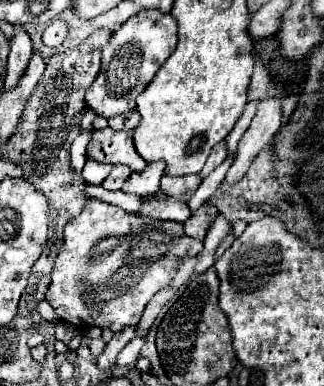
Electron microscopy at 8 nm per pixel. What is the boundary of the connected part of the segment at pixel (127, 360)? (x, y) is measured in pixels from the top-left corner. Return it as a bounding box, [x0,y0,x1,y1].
[118,337,142,367]

